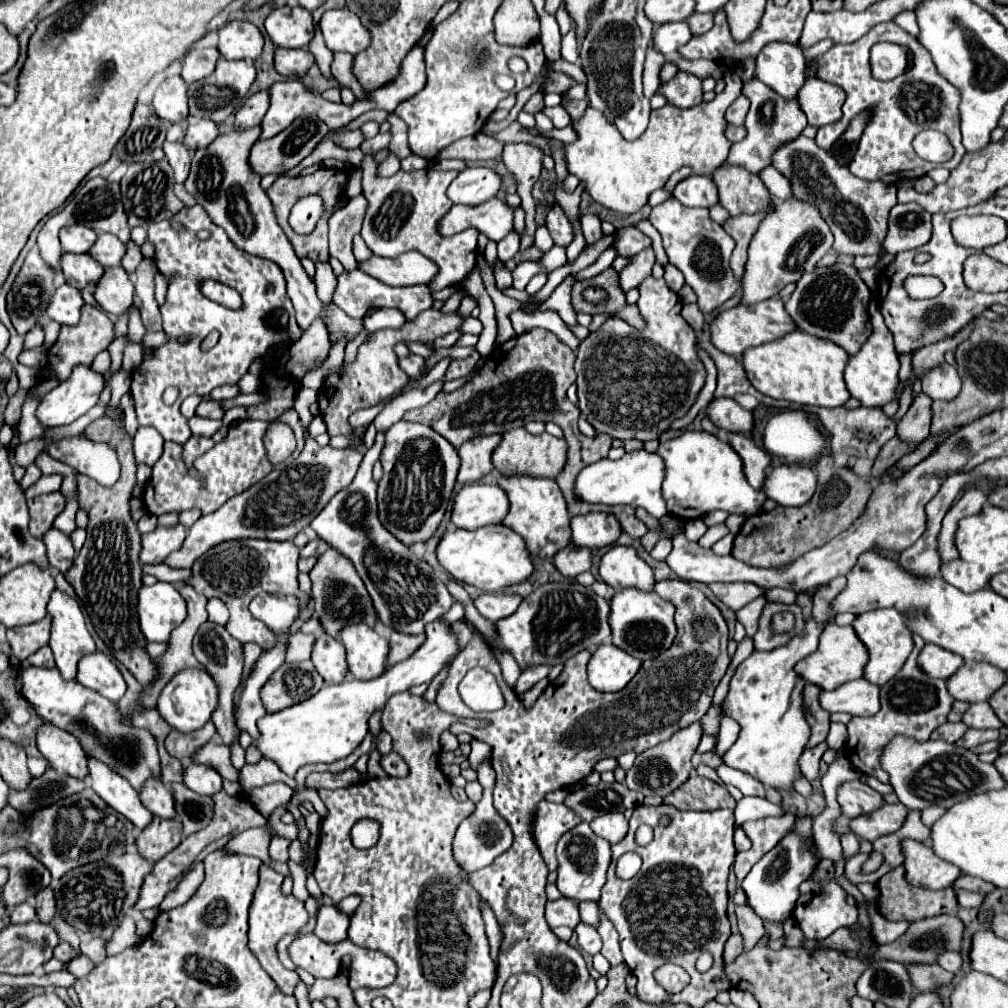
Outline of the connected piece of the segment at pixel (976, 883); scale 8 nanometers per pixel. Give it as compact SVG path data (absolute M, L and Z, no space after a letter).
M960 875L958 881L954 881L954 887L956 889L962 887L962 889L968 889L968 891L974 891L974 893L984 893L984 895L988 895L994 889L994 885L990 885L990 883L982 881L982 879L970 877L970 875Z

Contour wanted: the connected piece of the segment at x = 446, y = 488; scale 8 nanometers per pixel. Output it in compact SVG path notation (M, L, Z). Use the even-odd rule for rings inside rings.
M398 421L384 433L380 463L384 467L384 477L378 483L378 519L406 545L430 539L454 491L460 467L456 449L426 425Z

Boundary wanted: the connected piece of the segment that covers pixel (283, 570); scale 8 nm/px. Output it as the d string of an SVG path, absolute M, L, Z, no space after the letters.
M236 539L216 545L214 549L206 551L198 561L192 565L192 575L186 585L194 587L204 597L218 597L226 603L230 617L228 617L228 633L242 643L254 641L262 649L274 643L274 633L258 619L254 619L248 611L250 601L258 595L258 591L268 593L294 593L298 595L298 555L300 549L292 541L268 541L268 539Z

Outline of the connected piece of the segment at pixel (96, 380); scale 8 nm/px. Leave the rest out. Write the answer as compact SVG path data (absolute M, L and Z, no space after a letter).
M76 365L70 379L46 393L36 409L36 419L44 429L68 425L88 413L104 389L104 377L86 365Z

